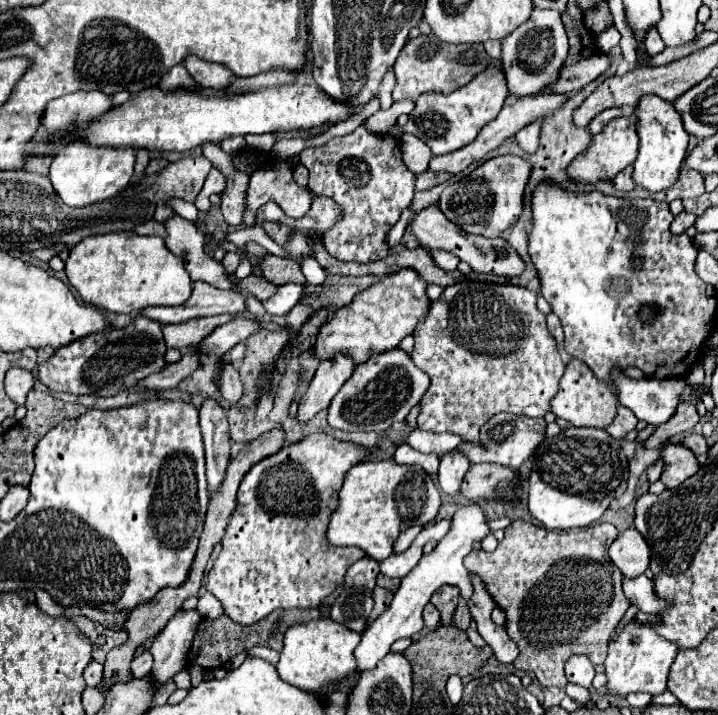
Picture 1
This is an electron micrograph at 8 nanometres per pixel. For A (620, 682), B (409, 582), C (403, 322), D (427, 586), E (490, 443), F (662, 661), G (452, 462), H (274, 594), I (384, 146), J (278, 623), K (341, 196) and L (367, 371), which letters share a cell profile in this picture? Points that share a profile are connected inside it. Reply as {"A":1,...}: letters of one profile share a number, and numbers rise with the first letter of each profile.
{"A":1,"B":2,"C":3,"D":2,"E":4,"F":1,"G":5,"H":6,"I":7,"J":8,"K":7,"L":9}

